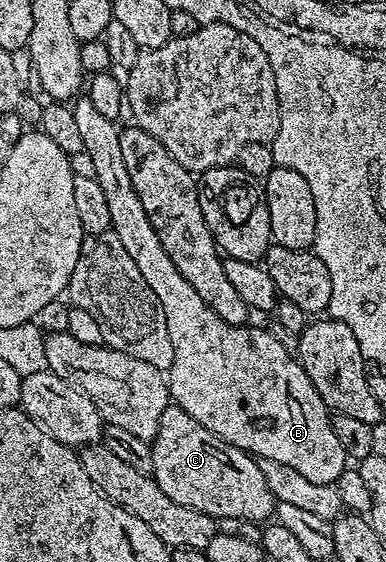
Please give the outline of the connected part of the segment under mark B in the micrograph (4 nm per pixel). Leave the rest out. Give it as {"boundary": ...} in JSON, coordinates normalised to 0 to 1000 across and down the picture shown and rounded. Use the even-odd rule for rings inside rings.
{"boundary":[[[228,174],[202,176],[197,183],[187,187],[194,219],[215,244],[218,276],[241,283],[236,311],[256,324],[256,331],[267,331],[267,347],[277,351],[277,375],[293,397],[288,411],[308,423],[308,431],[319,431],[319,445],[329,445],[350,473],[360,473],[370,502],[391,509],[402,530],[412,530],[412,544],[422,544],[422,566],[433,566],[433,594],[443,594],[443,616],[453,616],[453,637],[433,664],[446,717],[495,737],[516,758],[536,758],[547,772],[585,783],[598,794],[627,797],[632,804],[676,819],[733,822],[733,829],[775,836],[775,843],[785,843],[803,858],[865,861],[899,831],[899,813],[889,794],[878,794],[878,779],[868,779],[855,728],[845,726],[816,687],[806,687],[806,673],[795,673],[767,632],[751,621],[749,626],[738,621],[733,607],[715,605],[702,593],[676,584],[578,573],[578,566],[567,566],[567,559],[557,559],[557,552],[547,552],[547,544],[536,544],[536,537],[505,523],[495,502],[484,502],[484,495],[453,480],[453,466],[433,459],[433,445],[422,445],[412,416],[402,416],[402,402],[391,402],[391,388],[381,388],[381,374],[370,374],[370,359],[360,359],[329,288],[319,288],[316,230],[295,215],[267,210],[267,203],[236,189]]]}

